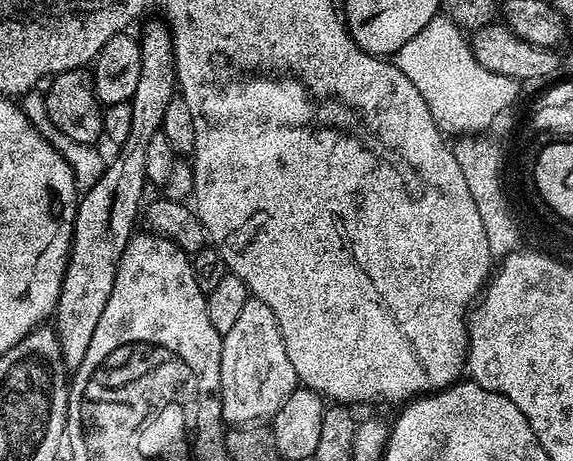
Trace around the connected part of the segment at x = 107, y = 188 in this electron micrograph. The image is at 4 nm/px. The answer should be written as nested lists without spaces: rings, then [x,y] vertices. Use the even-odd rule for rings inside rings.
[[[161,22],[150,24],[140,35],[140,78],[136,93],[130,98],[132,109],[132,129],[128,137],[117,148],[118,151],[106,165],[106,171],[79,198],[78,212],[74,218],[74,236],[70,242],[70,260],[64,273],[58,306],[52,316],[56,324],[60,349],[64,353],[67,368],[76,369],[88,353],[92,333],[96,333],[112,285],[116,285],[116,269],[120,269],[120,257],[128,241],[136,233],[134,222],[139,222],[140,208],[143,206],[142,194],[148,190],[144,173],[144,156],[148,153],[148,141],[159,134],[167,106],[178,91],[178,70],[174,64],[174,42],[169,28]]]

